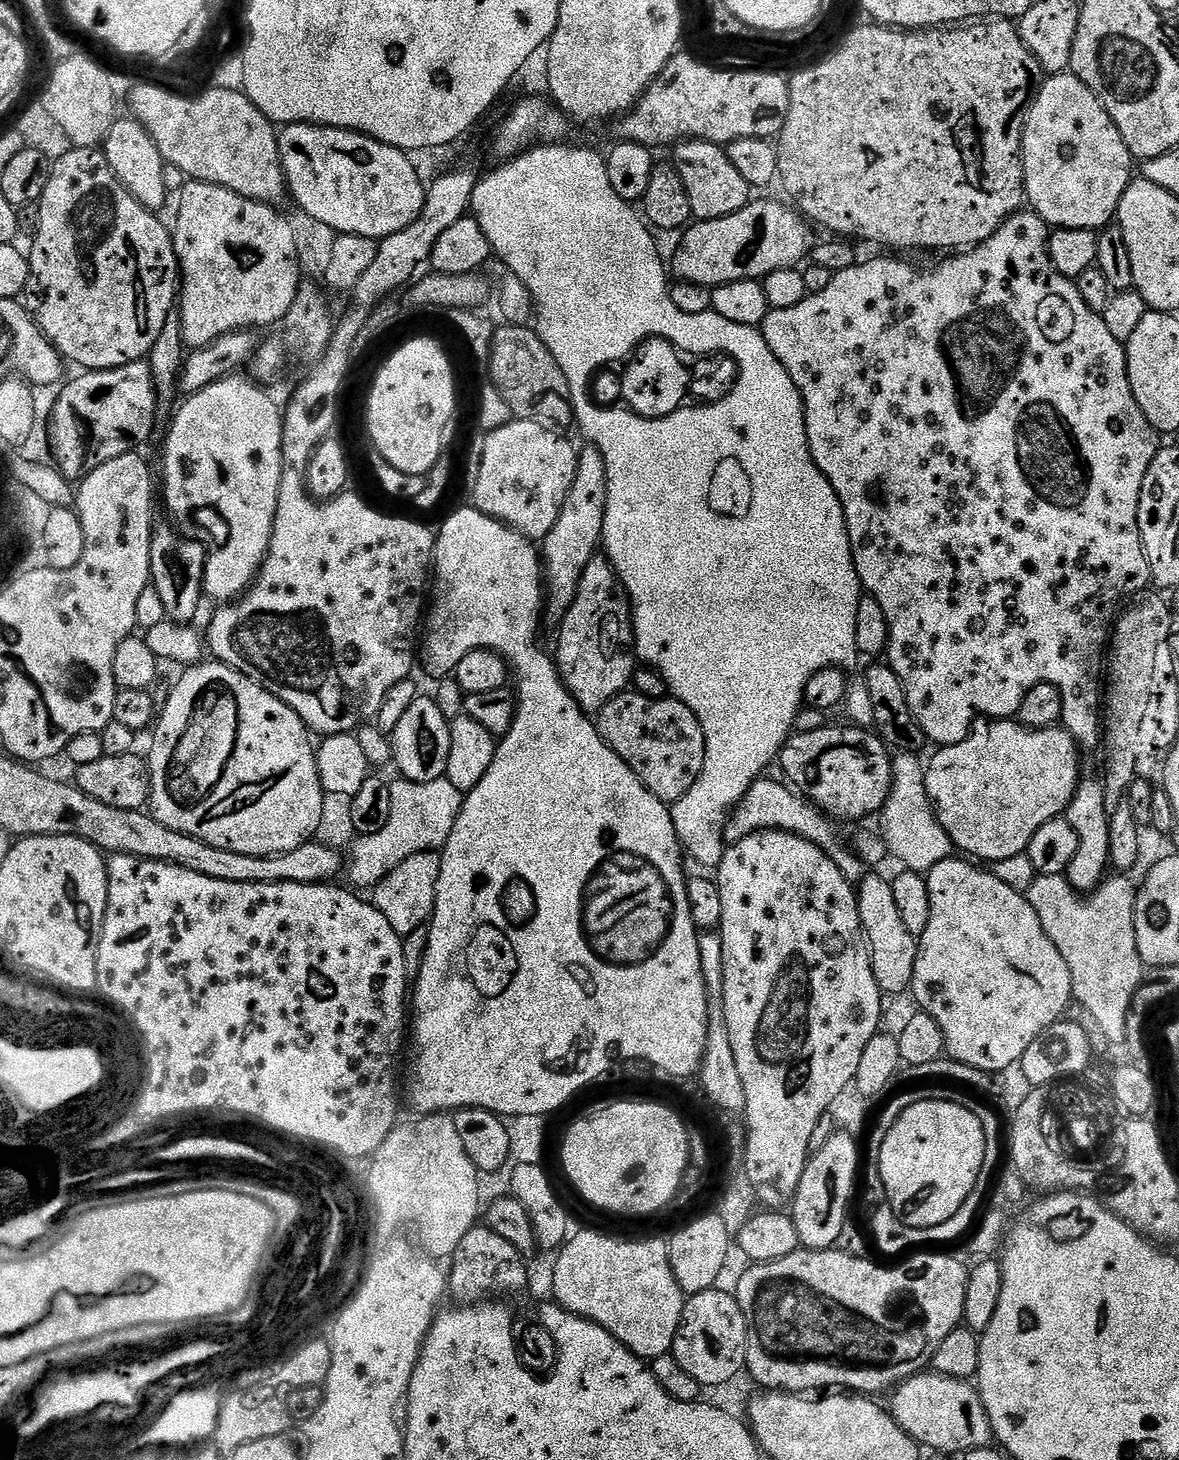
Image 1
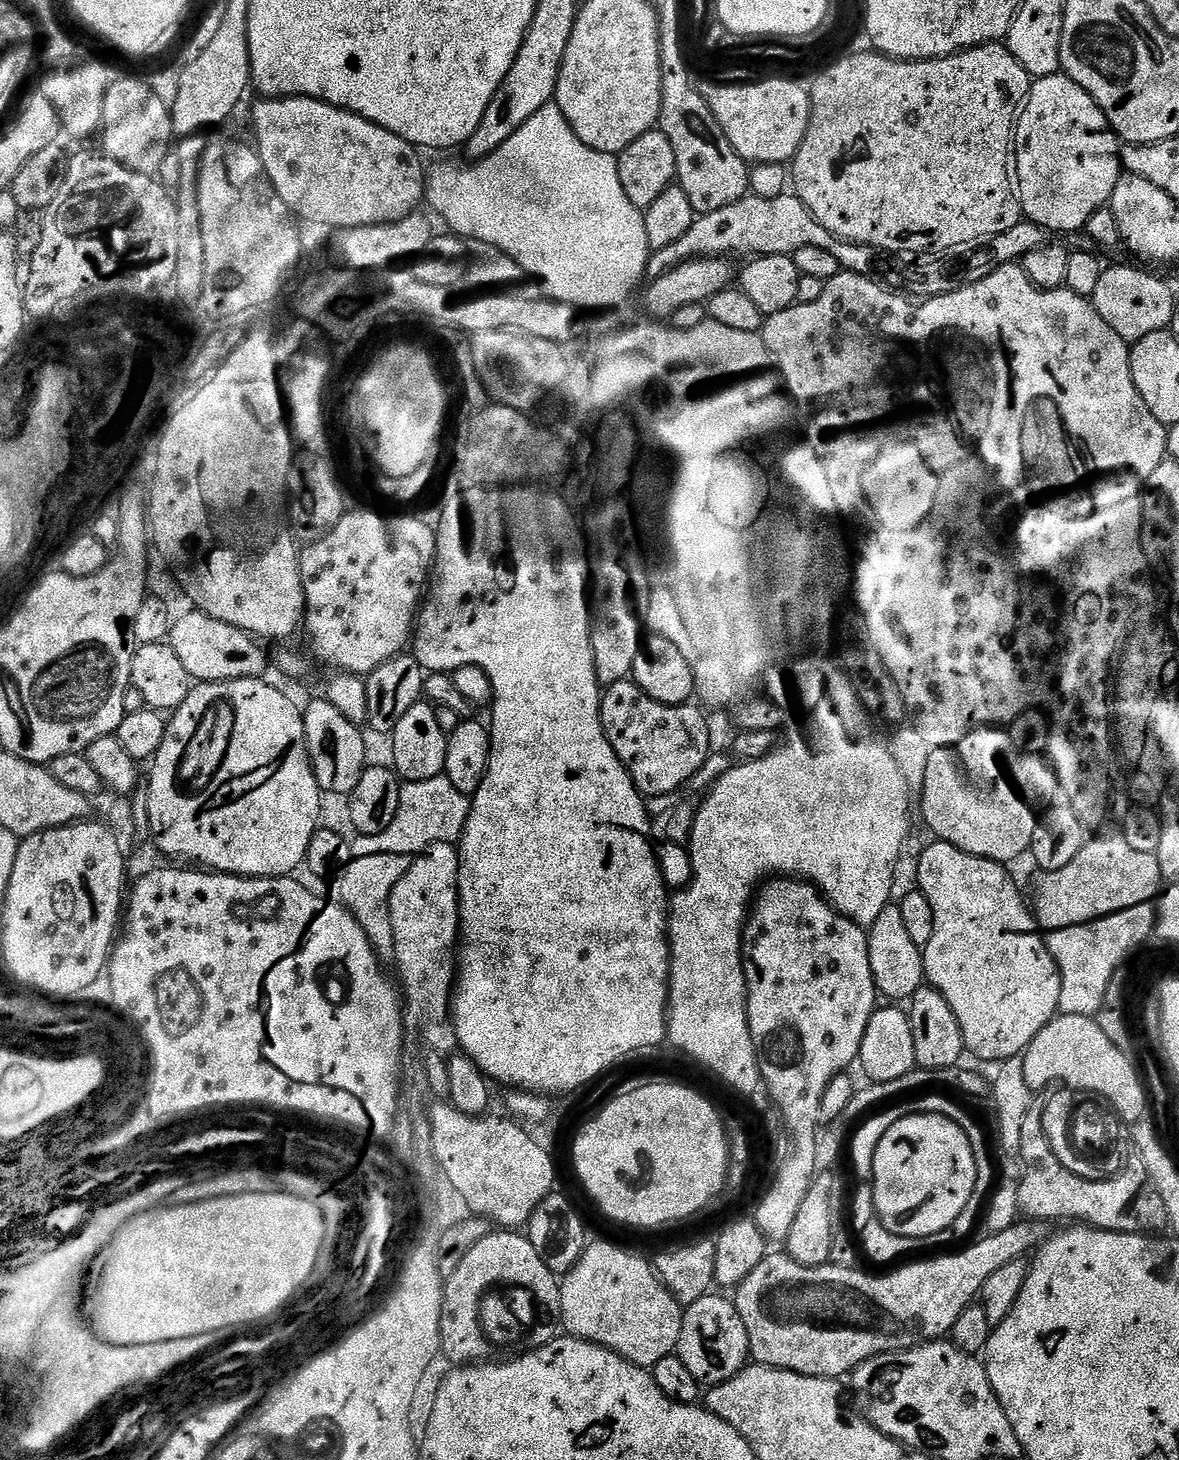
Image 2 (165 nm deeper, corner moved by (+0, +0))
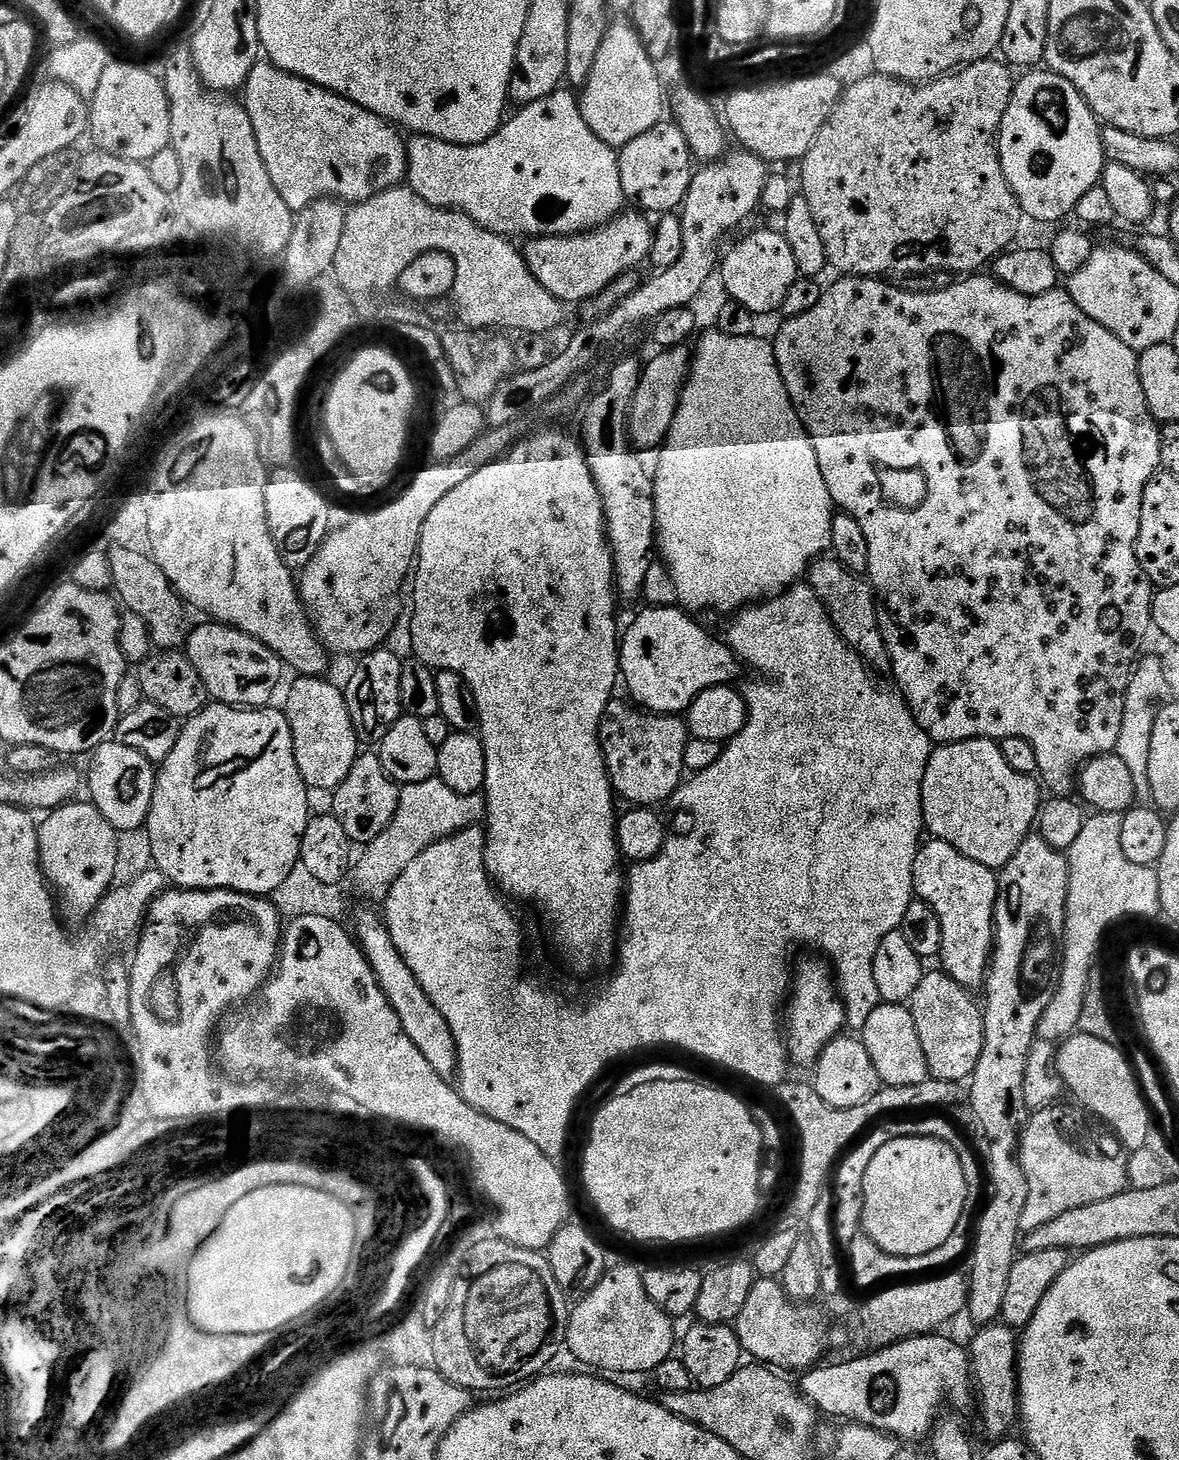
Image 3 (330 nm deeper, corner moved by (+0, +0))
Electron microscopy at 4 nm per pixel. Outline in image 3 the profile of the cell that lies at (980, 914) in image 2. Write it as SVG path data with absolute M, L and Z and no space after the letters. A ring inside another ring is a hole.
M929 839L914 858L915 895L932 907L942 926L942 946L939 963L965 988L972 990L983 985L990 967L994 947L994 921L996 918L995 871L954 850L946 842Z

